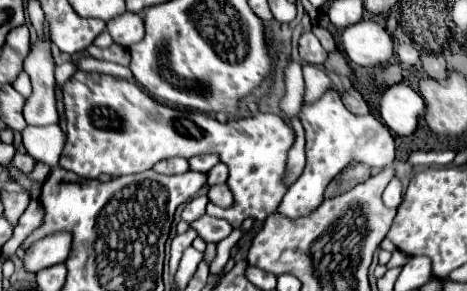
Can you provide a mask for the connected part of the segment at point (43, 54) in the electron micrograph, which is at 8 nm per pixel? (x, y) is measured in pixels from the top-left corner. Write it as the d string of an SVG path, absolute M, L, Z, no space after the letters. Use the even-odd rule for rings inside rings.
M44 21L44 37L36 39L24 59L24 71L32 79L32 95L24 105L24 119L28 125L52 125L58 123L56 99L54 99L54 57L52 41L48 37L48 21Z

